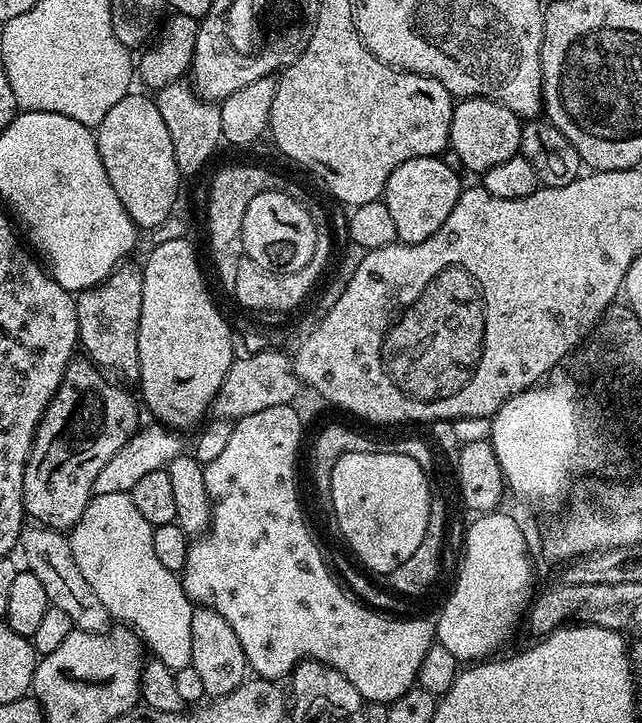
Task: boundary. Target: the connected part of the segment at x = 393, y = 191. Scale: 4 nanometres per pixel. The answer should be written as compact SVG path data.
M419 156L402 162L390 174L382 197L394 221L396 239L402 244L426 242L450 218L450 210L458 202L462 191L461 173L446 166L440 156Z

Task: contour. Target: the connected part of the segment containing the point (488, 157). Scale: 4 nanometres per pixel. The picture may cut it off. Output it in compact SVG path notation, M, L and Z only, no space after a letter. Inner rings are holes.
M469 96L461 99L452 109L448 142L450 151L458 154L460 168L482 174L506 158L514 158L520 150L521 117L515 116L505 106L481 96Z

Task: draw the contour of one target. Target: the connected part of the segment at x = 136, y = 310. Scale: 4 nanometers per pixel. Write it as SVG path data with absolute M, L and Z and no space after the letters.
M125 262L117 266L110 275L107 276L100 284L95 284L93 288L88 288L84 292L79 293L75 297L76 313L78 314L78 330L80 331L80 339L78 341L79 347L84 348L83 355L91 360L97 368L103 370L105 373L111 374L113 377L121 378L125 376L126 379L132 382L139 381L140 379L140 363L138 362L138 326L140 325L140 311L142 310L142 278L144 277L143 267L139 263L132 264L133 262Z

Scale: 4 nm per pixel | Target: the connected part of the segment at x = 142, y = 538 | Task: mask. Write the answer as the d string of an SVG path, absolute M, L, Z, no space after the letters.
M129 493L93 495L86 510L82 510L78 522L70 529L68 541L74 554L74 562L78 562L78 570L82 570L82 578L86 578L90 590L98 594L98 599L102 606L106 606L109 617L139 634L146 641L151 655L168 668L186 668L192 662L190 618L194 605L186 594L181 577L166 570L166 566L162 566L162 562L158 562L154 555L153 527L134 507Z

